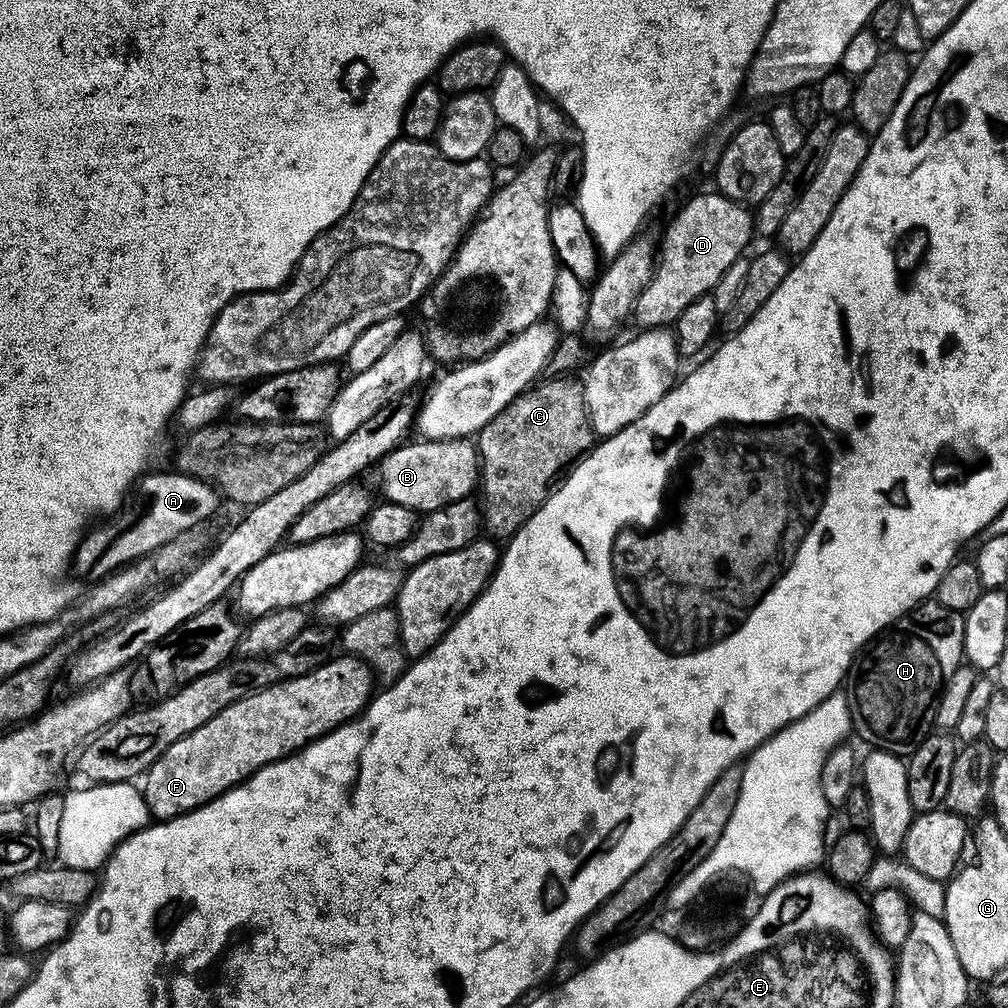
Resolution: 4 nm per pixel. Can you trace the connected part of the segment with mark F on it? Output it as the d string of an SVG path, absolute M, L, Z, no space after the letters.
M343 654L337 660L325 659L310 672L303 672L301 676L289 676L277 679L275 682L257 687L257 692L241 695L230 706L226 706L218 714L210 718L198 730L178 738L174 746L167 748L157 760L148 767L142 777L142 795L149 813L157 821L170 820L173 816L183 816L185 812L192 812L209 804L217 796L221 796L228 789L243 784L248 777L254 775L260 768L272 764L283 756L291 756L299 752L313 740L318 740L332 732L341 724L356 719L368 706L374 695L372 680L374 673L359 656Z

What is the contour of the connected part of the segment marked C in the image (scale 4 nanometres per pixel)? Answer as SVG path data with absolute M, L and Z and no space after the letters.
M565 374L532 384L478 433L478 500L482 505L483 527L487 531L489 528L493 537L508 538L517 532L544 505L562 474L593 447L594 433L584 401L584 385L571 378Z

